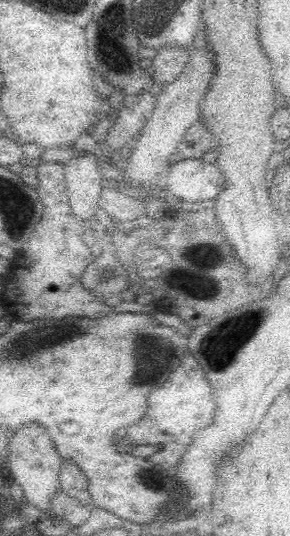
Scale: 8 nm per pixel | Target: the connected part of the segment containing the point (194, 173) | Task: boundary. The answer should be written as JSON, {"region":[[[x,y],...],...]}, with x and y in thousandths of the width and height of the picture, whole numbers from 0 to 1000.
{"region":[[[645,295],[590,310],[562,343],[566,353],[583,351],[603,366],[645,377],[693,377],[741,369],[776,351],[776,332],[734,306]]]}

